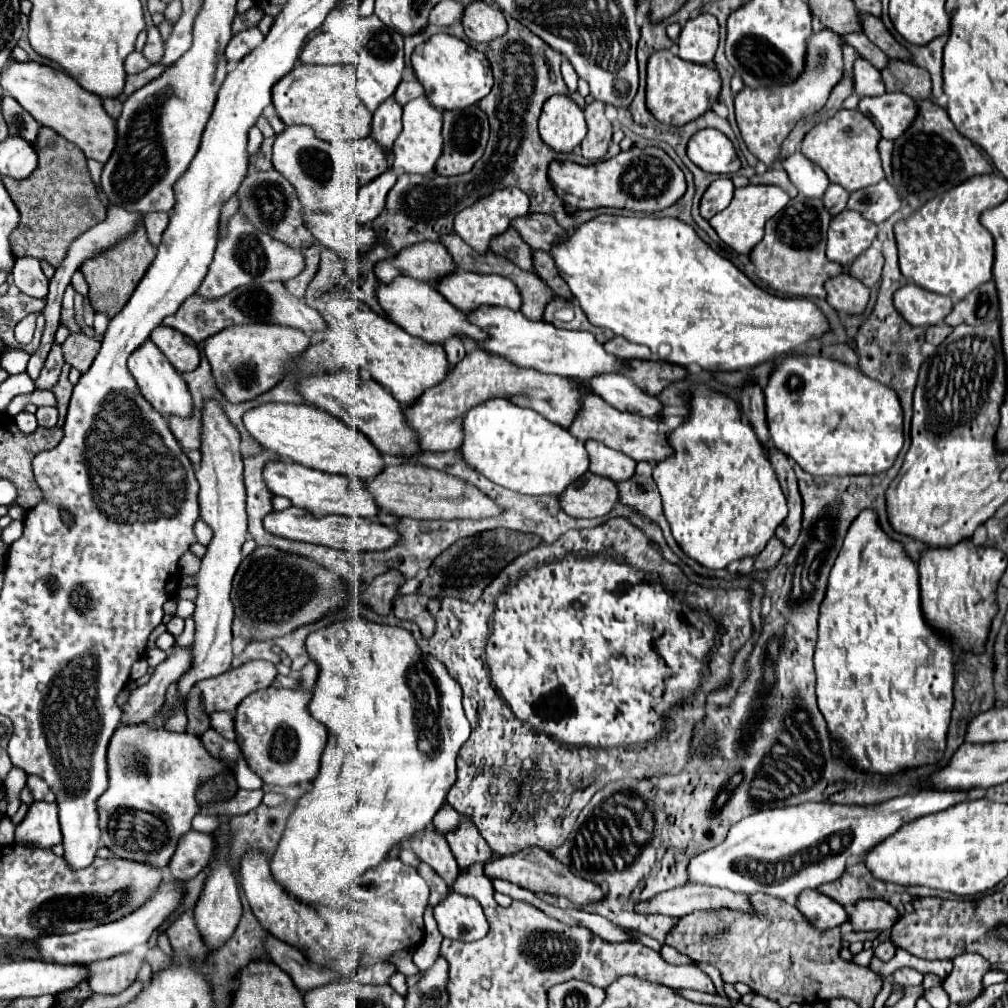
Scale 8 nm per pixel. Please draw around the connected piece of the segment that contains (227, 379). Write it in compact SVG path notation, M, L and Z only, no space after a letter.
M231 325L205 341L205 355L215 381L233 403L253 399L271 389L283 373L283 363L309 345L309 337L285 325Z

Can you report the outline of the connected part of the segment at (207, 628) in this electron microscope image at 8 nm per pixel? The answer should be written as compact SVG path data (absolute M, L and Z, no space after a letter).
M207 399L203 401L203 409L201 409L201 463L199 469L195 471L197 481L201 485L199 491L199 507L201 507L201 519L213 529L213 539L207 545L207 553L201 559L201 569L195 575L195 583L199 589L197 601L195 601L195 641L193 641L193 665L189 669L189 673L183 677L183 681L179 681L179 691L181 697L187 697L189 689L201 681L201 679L209 679L215 675L225 673L227 669L231 669L231 659L233 659L233 651L231 651L231 623L233 623L233 605L229 599L231 593L231 581L233 575L241 563L241 545L245 543L245 535L247 535L247 513L245 513L245 485L243 485L243 461L239 455L239 431L235 429L235 425L231 425L231 421L227 421L227 415L223 413L221 405L215 399Z

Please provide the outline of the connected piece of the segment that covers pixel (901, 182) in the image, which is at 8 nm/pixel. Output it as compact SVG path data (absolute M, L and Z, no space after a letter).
M919 99L919 115L915 123L895 139L893 149L893 177L895 187L901 191L901 197L907 199L911 209L921 209L931 197L941 197L945 191L961 185L963 181L975 175L991 175L993 167L989 161L975 149L975 145L963 137L947 111L935 105L931 99Z

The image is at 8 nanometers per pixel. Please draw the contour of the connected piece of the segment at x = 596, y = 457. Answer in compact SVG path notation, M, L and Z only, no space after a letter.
M585 441L585 449L591 457L589 471L595 475L611 477L611 481L625 481L635 473L635 461L619 451L609 449L599 441Z

